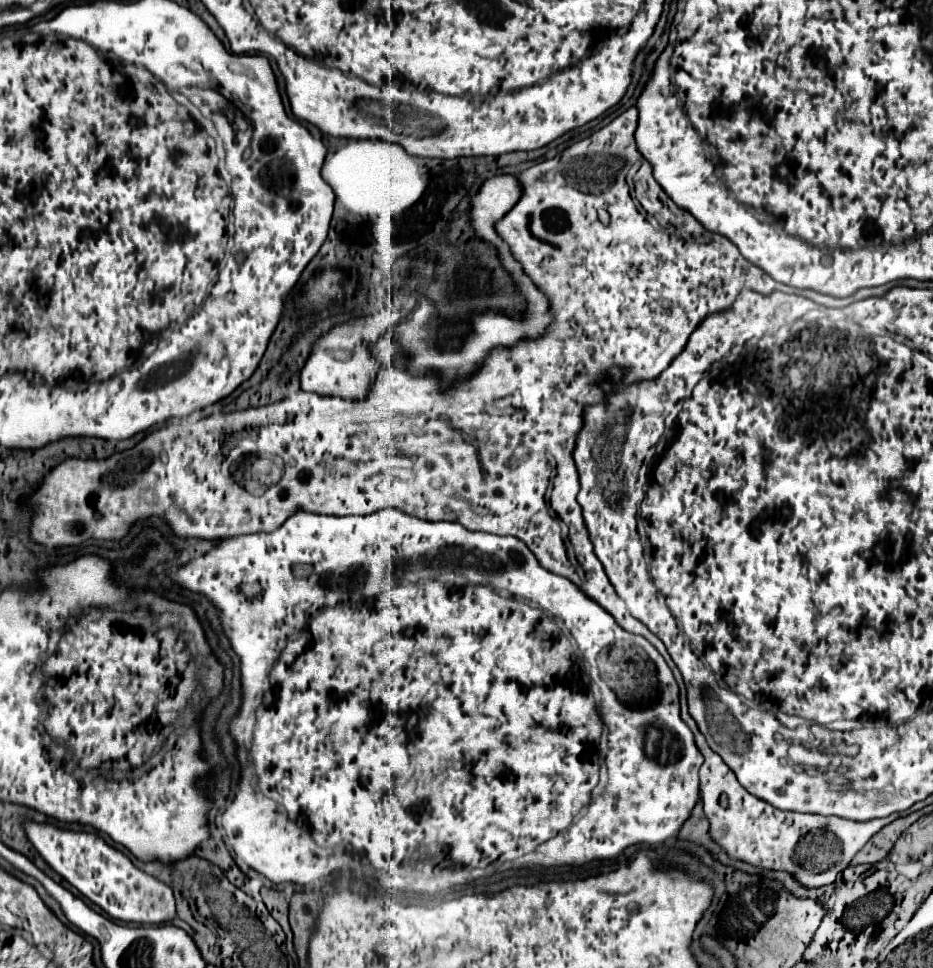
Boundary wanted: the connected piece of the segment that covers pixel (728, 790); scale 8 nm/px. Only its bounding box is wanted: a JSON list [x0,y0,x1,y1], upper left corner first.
[680,698,906,888]

